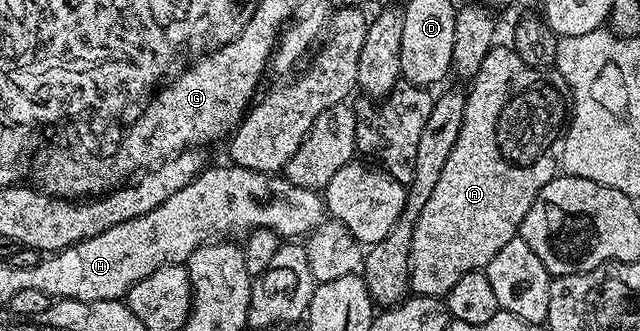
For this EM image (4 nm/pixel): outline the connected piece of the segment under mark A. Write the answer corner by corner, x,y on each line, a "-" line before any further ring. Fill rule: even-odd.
494,45
486,53
482,65
478,69
476,76
470,81
472,88
466,91
466,113
462,115
462,129
458,129
458,141
454,141
454,149
450,152
450,157
446,160
446,165
442,169
442,177
438,177
438,185
434,185
434,193
430,193
426,200
426,209
418,217
414,227
414,237
412,238
412,252
410,253
410,267
408,269
408,281
411,290
417,295
435,295
437,297
447,296
450,289
454,289
454,284
466,273
471,271
484,271
488,262
506,245
506,241
517,238
520,234
520,226
530,213
530,205
534,205
534,197
558,174
558,164
560,162
560,146
562,143
562,132
570,119
570,92
568,83
555,69
541,69
531,67
519,56
511,46
500,47

